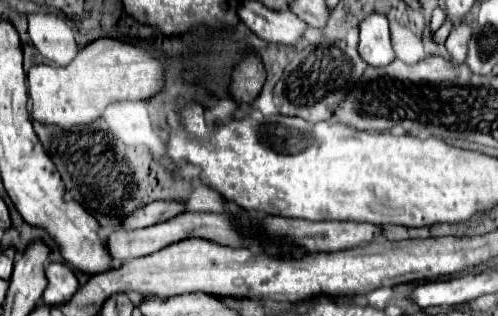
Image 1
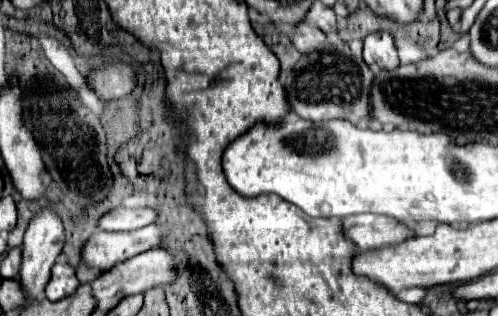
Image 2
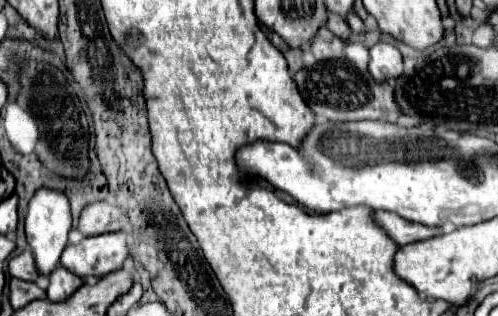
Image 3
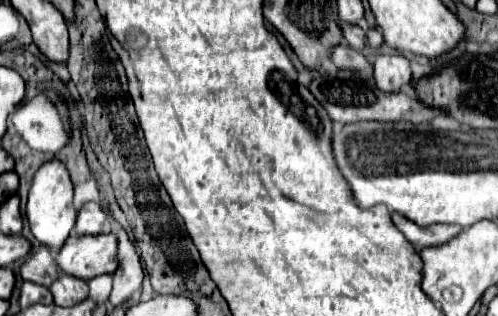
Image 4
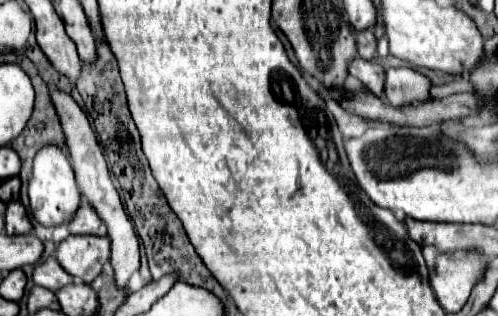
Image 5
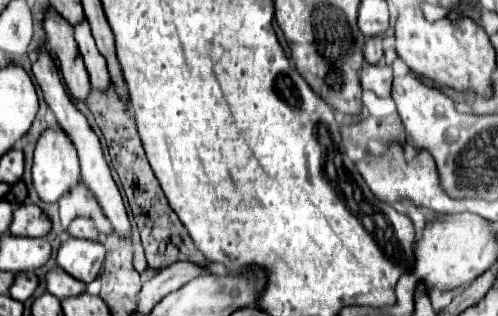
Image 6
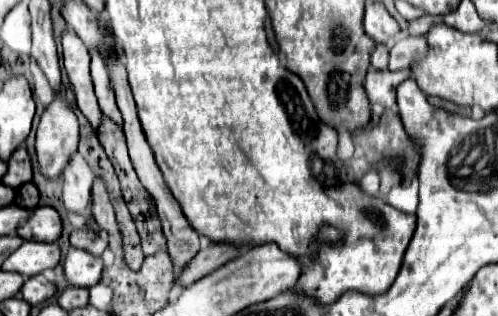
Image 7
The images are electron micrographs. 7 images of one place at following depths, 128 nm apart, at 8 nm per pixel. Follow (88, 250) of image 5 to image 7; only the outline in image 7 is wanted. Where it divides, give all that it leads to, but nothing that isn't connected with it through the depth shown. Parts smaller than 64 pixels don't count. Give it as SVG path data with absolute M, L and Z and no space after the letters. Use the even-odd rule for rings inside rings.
M70 248L62 266L64 266L64 276L70 284L90 288L100 280L102 258L92 256L90 252L84 252L80 248Z

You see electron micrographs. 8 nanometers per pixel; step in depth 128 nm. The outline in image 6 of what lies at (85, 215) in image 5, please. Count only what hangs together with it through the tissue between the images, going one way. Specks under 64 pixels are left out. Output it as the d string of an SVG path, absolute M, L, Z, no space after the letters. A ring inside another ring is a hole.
M78 216L78 218L74 218L66 232L68 232L68 236L72 236L72 238L98 240L102 244L104 244L107 239L105 234L100 234L100 232L98 232L98 228L96 228L94 220L92 220L92 218L86 218L86 216ZM100 235L102 235L101 240L99 239Z

